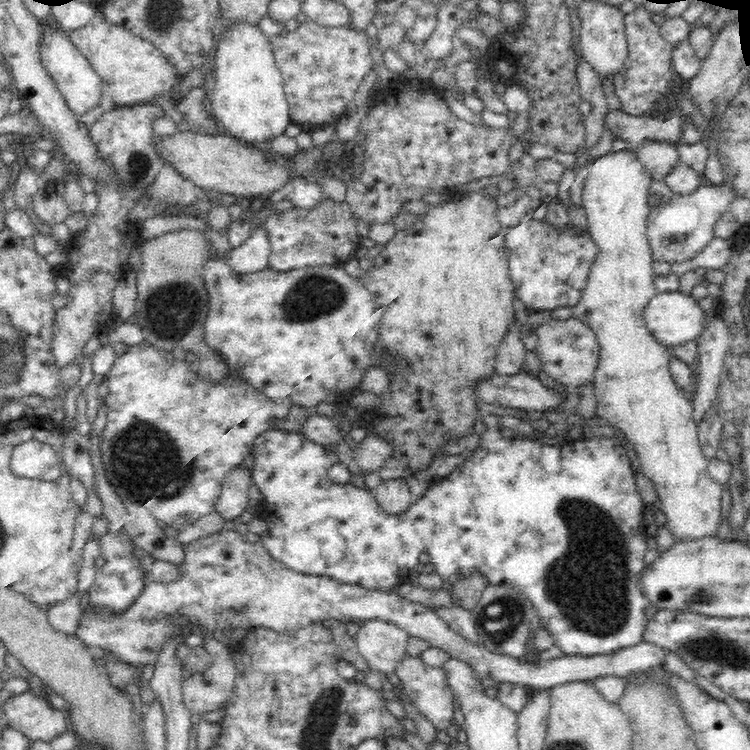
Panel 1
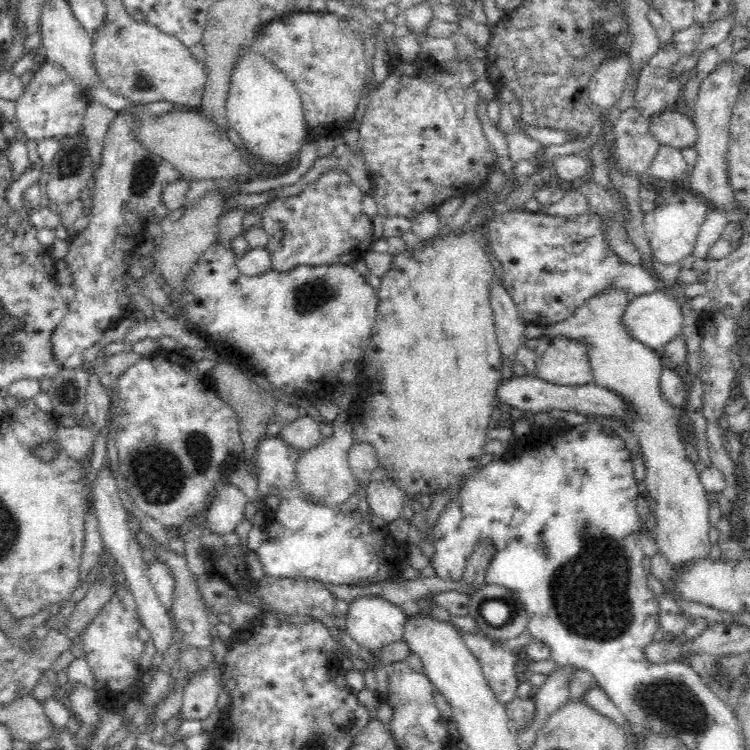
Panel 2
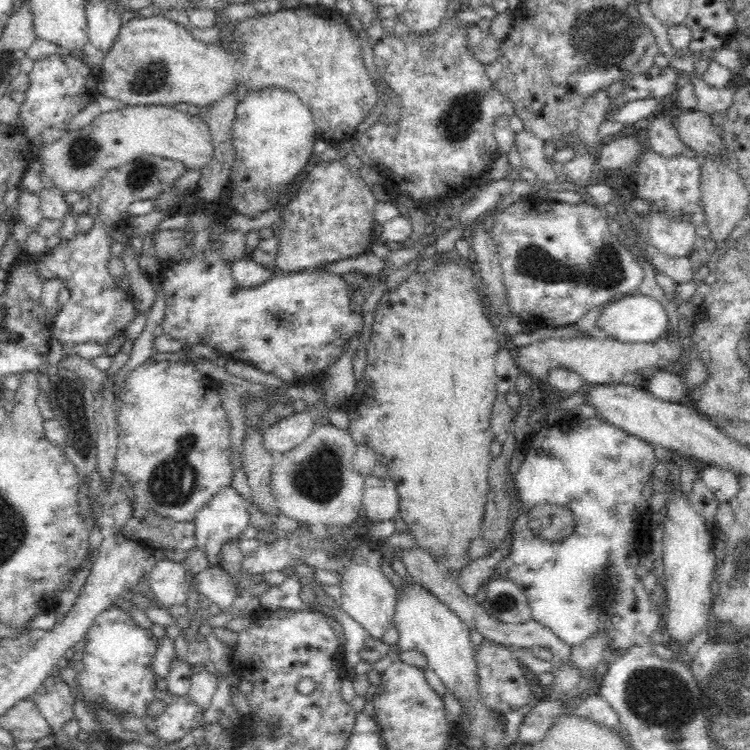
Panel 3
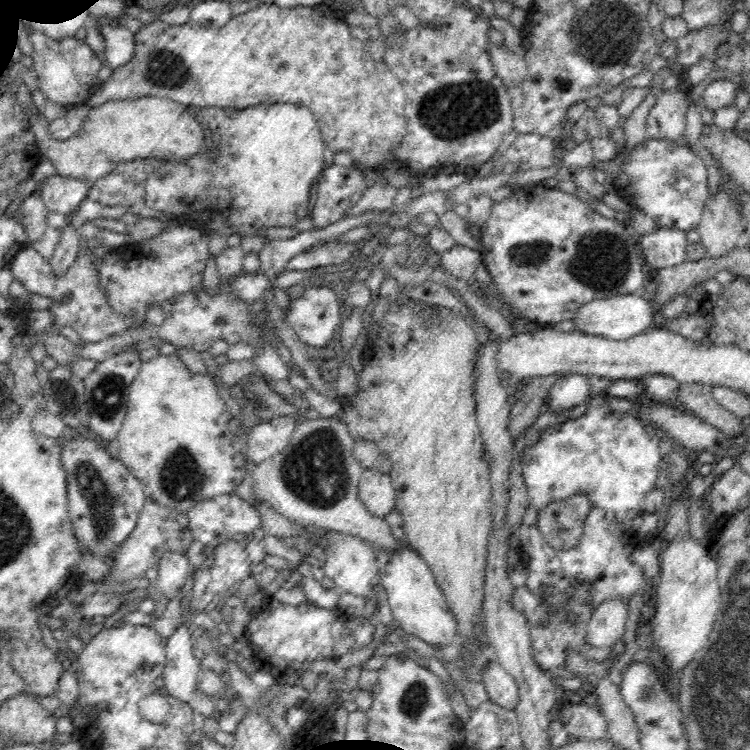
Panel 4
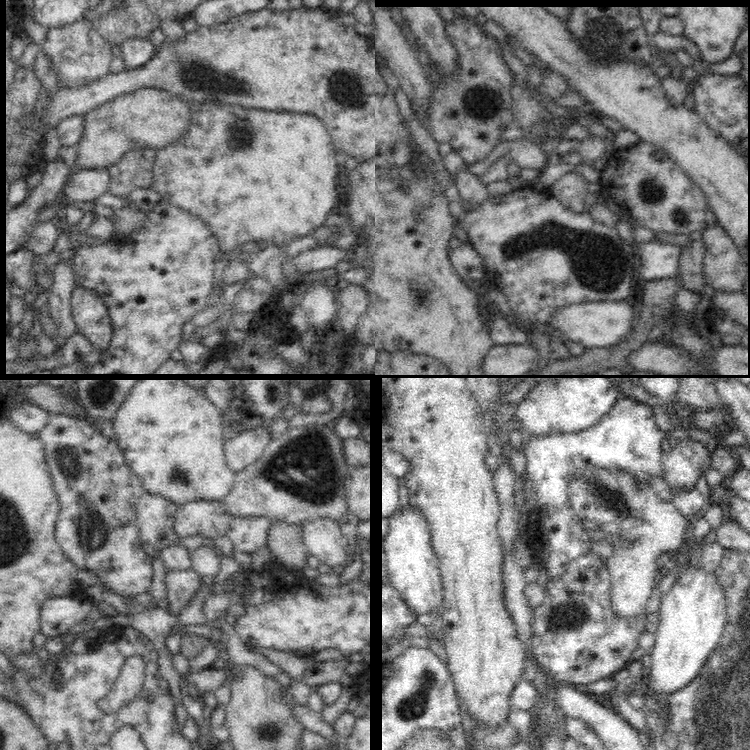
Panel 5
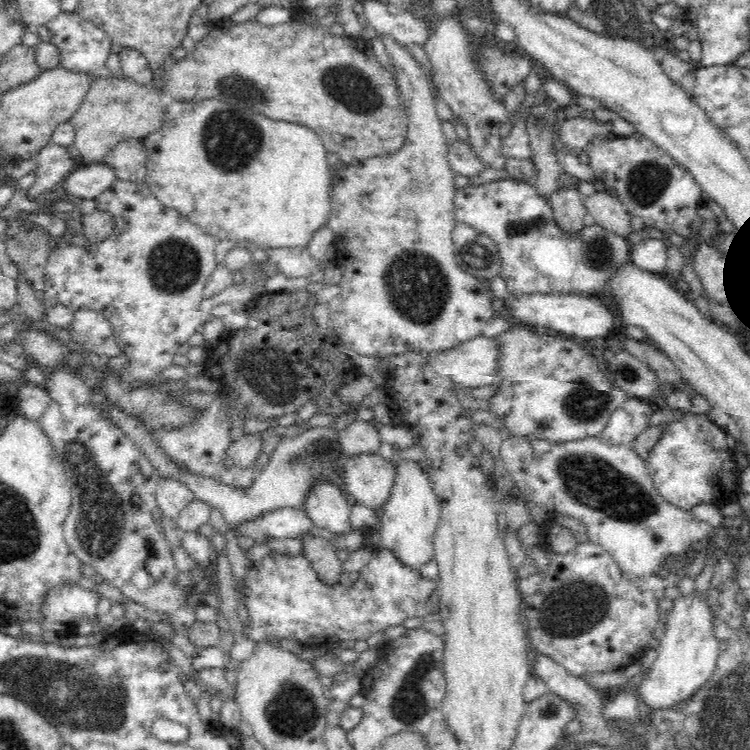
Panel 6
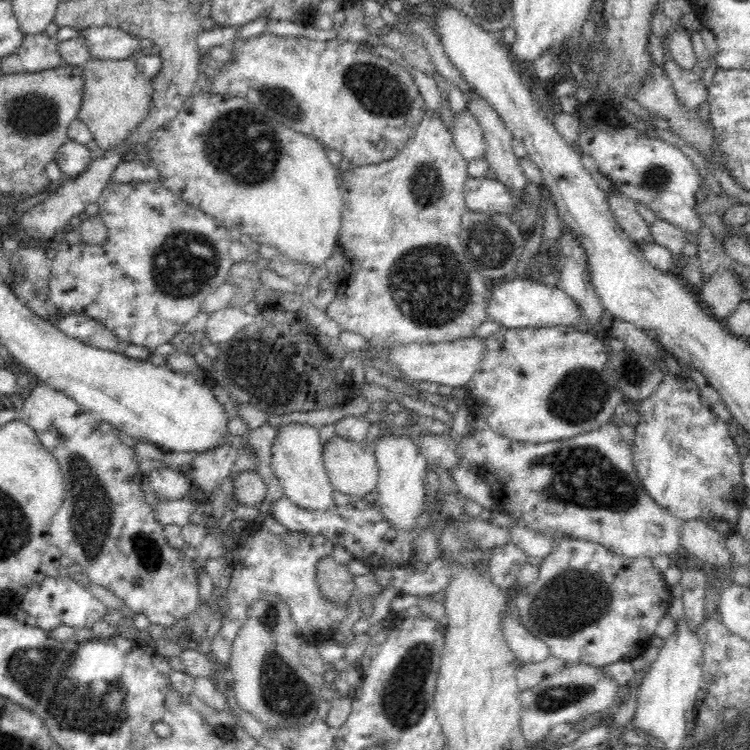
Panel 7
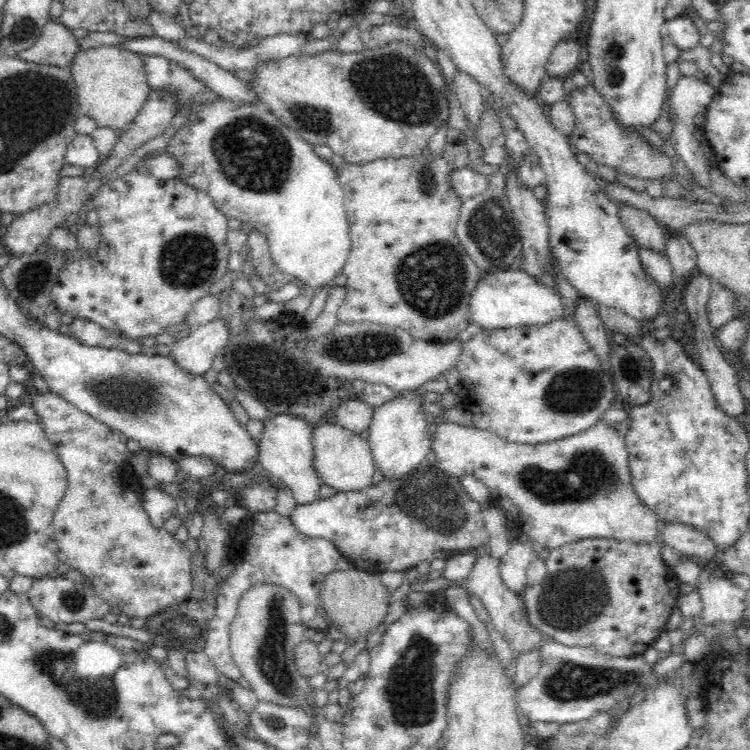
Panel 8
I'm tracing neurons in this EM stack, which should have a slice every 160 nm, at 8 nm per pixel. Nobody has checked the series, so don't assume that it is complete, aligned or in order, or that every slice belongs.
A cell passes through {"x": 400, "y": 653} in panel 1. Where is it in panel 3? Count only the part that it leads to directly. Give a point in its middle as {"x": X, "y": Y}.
{"x": 368, "y": 596}

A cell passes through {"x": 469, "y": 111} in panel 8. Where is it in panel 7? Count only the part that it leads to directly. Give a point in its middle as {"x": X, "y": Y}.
{"x": 468, "y": 138}

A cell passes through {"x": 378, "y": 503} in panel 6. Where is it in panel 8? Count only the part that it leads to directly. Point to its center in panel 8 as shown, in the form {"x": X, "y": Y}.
{"x": 343, "y": 460}

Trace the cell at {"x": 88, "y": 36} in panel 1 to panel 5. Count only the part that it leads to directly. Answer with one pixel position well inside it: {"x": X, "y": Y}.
{"x": 303, "y": 60}

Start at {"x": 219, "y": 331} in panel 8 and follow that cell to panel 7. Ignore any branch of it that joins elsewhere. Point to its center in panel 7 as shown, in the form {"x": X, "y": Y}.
{"x": 222, "y": 326}

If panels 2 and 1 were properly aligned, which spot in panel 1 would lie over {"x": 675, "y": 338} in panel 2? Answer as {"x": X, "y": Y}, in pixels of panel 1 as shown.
{"x": 681, "y": 334}

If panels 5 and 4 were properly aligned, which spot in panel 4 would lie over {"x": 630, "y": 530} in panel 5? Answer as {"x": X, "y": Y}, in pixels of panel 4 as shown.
{"x": 623, "y": 527}

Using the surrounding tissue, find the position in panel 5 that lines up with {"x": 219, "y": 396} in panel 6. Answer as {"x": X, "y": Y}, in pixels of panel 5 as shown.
{"x": 206, "y": 400}

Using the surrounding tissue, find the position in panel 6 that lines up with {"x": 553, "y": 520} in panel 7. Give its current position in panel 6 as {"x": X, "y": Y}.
{"x": 560, "y": 521}

